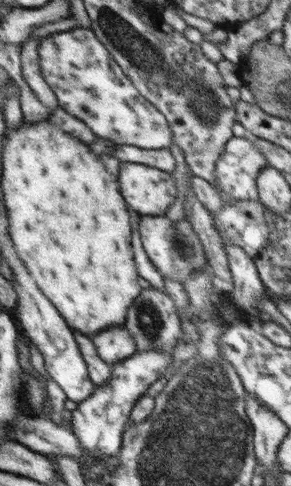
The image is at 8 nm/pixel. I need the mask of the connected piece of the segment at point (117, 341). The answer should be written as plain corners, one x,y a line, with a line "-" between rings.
127,328
112,329
112,331
106,329
92,336
91,339
100,359
109,365
124,361
136,352
136,342

